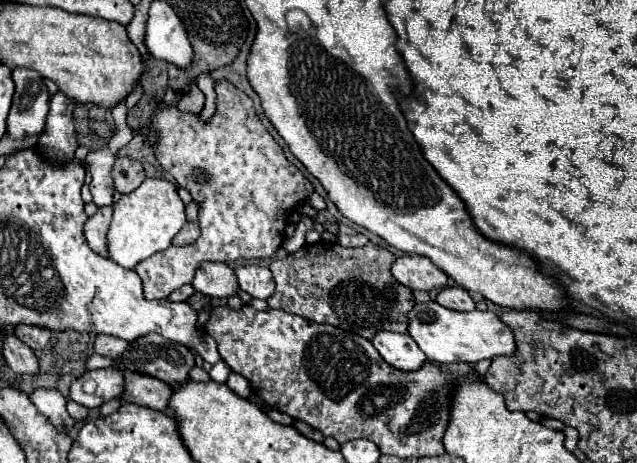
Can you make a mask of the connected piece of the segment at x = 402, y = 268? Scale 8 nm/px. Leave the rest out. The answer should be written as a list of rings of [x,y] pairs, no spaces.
[[[402,256],[392,264],[392,276],[410,290],[434,290],[442,288],[448,282],[448,276],[438,270],[430,258],[424,256]]]

